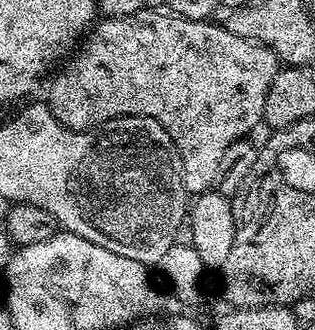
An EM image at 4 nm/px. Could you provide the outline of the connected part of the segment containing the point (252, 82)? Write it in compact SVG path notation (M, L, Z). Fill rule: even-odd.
M137 18L132 21L132 24L134 23L133 32L121 32L122 21L120 19L102 19L100 21L102 24L99 25L100 23L98 23L96 27L84 37L83 43L80 47L78 47L76 51L74 51L72 55L60 65L60 68L62 67L61 73L54 78L53 85L49 88L47 103L49 108L53 111L53 117L57 119L59 123L68 128L73 128L77 132L85 132L89 128L98 128L100 124L105 124L109 120L114 120L120 116L146 116L152 120L158 120L158 122L167 130L167 134L171 134L171 138L177 147L177 153L181 159L179 167L181 170L181 177L185 183L186 193L200 194L202 192L210 191L210 189L218 183L218 179L223 172L224 154L227 151L227 146L231 146L236 140L246 139L251 130L251 126L255 125L255 122L264 120L267 90L275 78L275 74L279 67L279 61L277 55L275 55L266 44L256 44L254 40L243 38L237 32L230 30L228 27L205 28L209 26L187 26L186 21L181 18L174 19L174 21L174 24L163 25L158 32L149 32L148 26L141 21L141 18Z

